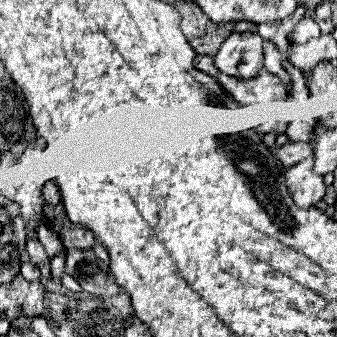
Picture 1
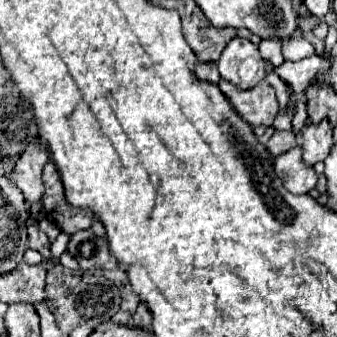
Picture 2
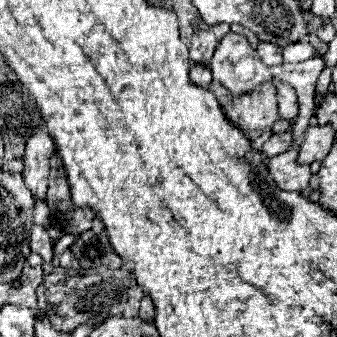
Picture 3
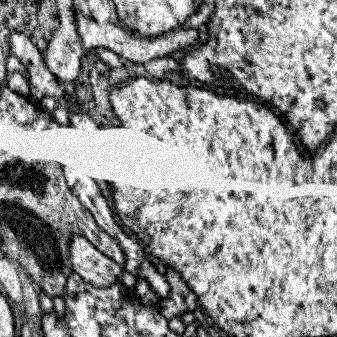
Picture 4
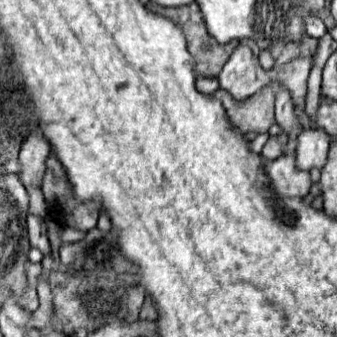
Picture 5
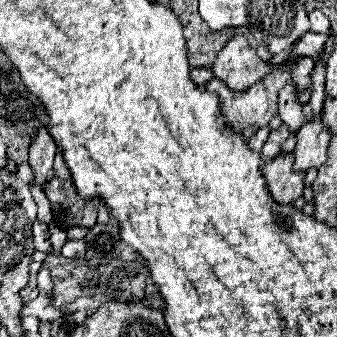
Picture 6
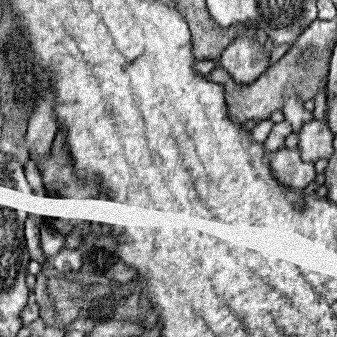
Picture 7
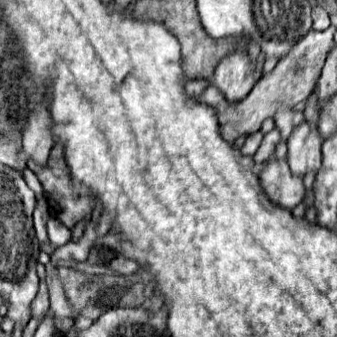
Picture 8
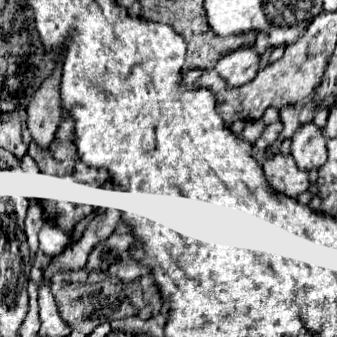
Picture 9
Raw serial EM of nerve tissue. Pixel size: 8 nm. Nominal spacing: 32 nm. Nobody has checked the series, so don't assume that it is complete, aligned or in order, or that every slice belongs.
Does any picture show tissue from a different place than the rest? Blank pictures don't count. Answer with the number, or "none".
4

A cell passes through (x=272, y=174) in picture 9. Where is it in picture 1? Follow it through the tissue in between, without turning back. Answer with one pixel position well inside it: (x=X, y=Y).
(x=308, y=191)

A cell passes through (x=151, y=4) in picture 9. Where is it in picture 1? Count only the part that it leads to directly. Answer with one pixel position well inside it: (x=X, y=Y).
(x=205, y=38)

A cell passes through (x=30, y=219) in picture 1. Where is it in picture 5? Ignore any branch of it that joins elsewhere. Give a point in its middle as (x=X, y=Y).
(x=35, y=151)

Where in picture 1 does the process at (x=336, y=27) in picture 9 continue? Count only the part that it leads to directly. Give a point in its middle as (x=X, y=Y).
(x=261, y=96)

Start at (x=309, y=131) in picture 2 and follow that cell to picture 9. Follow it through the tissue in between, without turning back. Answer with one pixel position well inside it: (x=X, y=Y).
(x=309, y=151)

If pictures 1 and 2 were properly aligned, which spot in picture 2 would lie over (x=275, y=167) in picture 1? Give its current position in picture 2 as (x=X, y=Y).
(x=267, y=156)

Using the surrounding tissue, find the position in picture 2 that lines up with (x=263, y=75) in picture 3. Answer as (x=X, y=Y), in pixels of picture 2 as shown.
(x=264, y=74)

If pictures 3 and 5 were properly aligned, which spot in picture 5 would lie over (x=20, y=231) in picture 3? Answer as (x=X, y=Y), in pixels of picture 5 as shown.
(x=16, y=222)

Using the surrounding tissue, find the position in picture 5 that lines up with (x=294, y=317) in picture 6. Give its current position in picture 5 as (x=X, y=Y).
(x=297, y=318)

